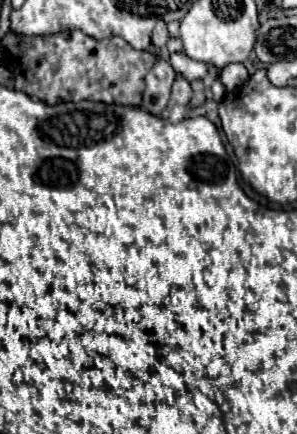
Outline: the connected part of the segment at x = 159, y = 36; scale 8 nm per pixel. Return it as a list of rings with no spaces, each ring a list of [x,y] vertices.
[[[160,19],[160,23],[156,23],[154,35],[152,35],[152,45],[154,47],[164,47],[166,41],[168,41],[168,29],[166,29],[166,23]]]

